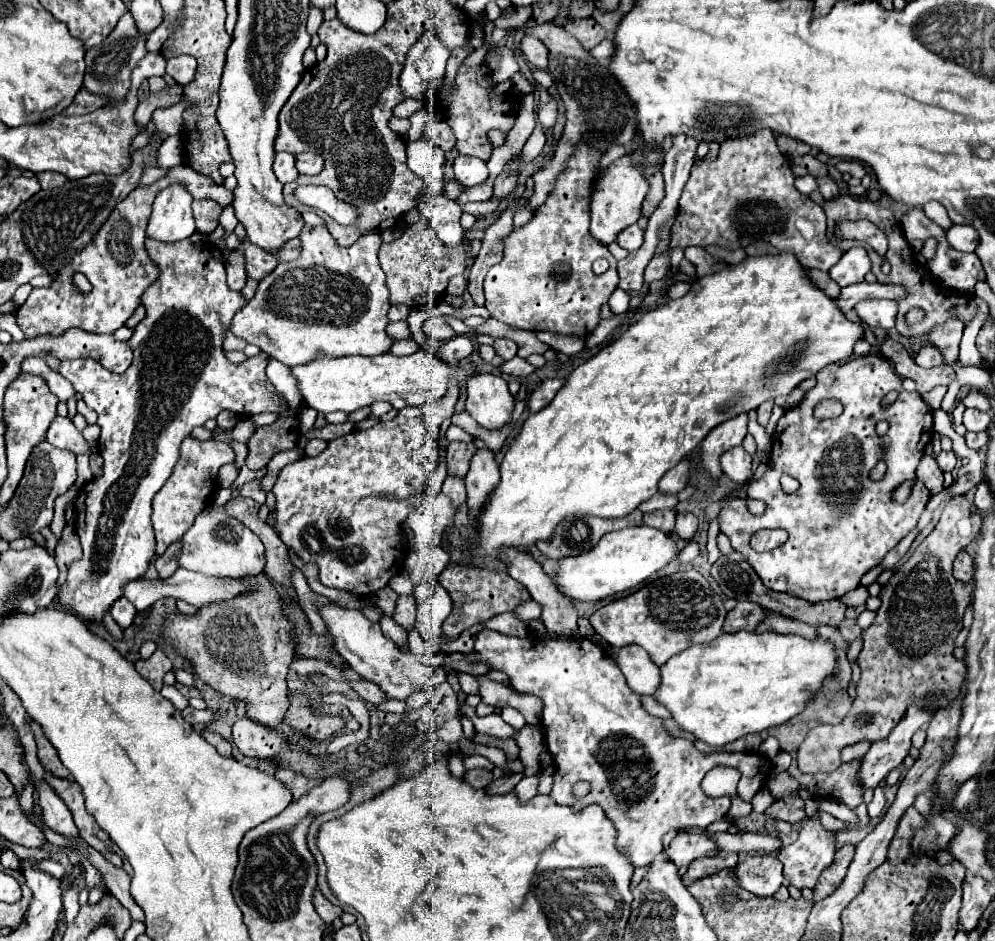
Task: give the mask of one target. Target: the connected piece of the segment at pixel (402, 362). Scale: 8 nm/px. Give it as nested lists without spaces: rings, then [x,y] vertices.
[[[420,342],[418,346],[420,350],[408,356],[380,354],[376,358],[318,358],[316,362],[292,368],[292,372],[298,378],[298,388],[306,404],[324,414],[336,410],[354,412],[374,402],[390,402],[396,410],[406,406],[422,406],[426,402],[440,400],[446,394],[450,382],[454,382],[458,388],[464,388],[474,374],[482,372],[470,360],[458,364],[442,362],[436,350],[426,348],[426,342]]]

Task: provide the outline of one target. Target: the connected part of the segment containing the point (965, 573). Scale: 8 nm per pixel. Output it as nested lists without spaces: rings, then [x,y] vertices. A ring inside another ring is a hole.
[[[962,550],[962,552],[956,556],[956,560],[954,560],[954,574],[956,574],[956,578],[962,580],[962,582],[970,582],[970,580],[972,580],[974,566],[972,566],[972,556],[970,556],[966,550]]]

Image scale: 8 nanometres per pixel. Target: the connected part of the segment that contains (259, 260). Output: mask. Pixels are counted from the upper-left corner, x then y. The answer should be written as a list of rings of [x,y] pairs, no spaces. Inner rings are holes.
[[[248,240],[242,244],[242,252],[246,260],[246,276],[252,280],[260,282],[278,266],[278,260],[272,258],[272,254],[264,254],[264,250],[260,250],[258,246],[252,246]]]

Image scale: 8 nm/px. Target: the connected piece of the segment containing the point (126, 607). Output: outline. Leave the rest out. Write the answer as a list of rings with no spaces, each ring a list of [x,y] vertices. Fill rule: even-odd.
[[[120,598],[112,604],[112,610],[110,610],[112,618],[116,620],[116,624],[120,628],[128,628],[136,616],[136,608],[126,600],[126,598]]]

